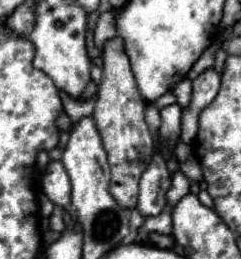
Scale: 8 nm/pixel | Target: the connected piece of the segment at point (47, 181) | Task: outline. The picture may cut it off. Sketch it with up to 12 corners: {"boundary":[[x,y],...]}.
{"boundary":[[50,162],[42,190],[56,206],[70,204],[70,178]]}

